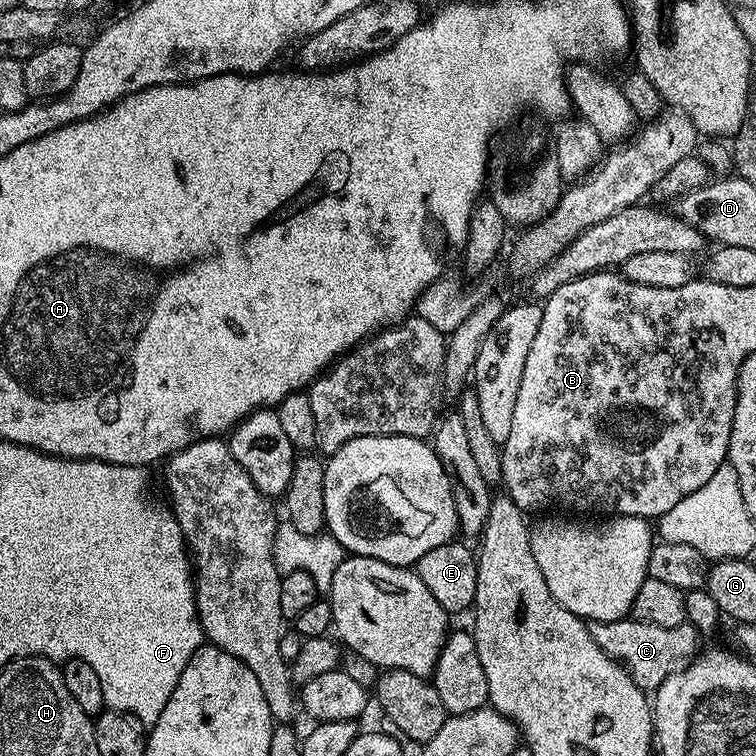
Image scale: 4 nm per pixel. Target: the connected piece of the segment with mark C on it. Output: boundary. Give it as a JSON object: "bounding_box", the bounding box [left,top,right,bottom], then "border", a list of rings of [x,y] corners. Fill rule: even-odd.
{"bounding_box":[588,618,701,690],"border":[[[631,618],[602,622],[594,620],[588,624],[590,634],[610,658],[617,660],[630,674],[630,678],[645,690],[655,690],[666,682],[669,674],[689,663],[701,647],[701,633],[690,623],[678,626],[650,626],[650,622],[638,622]]]}

